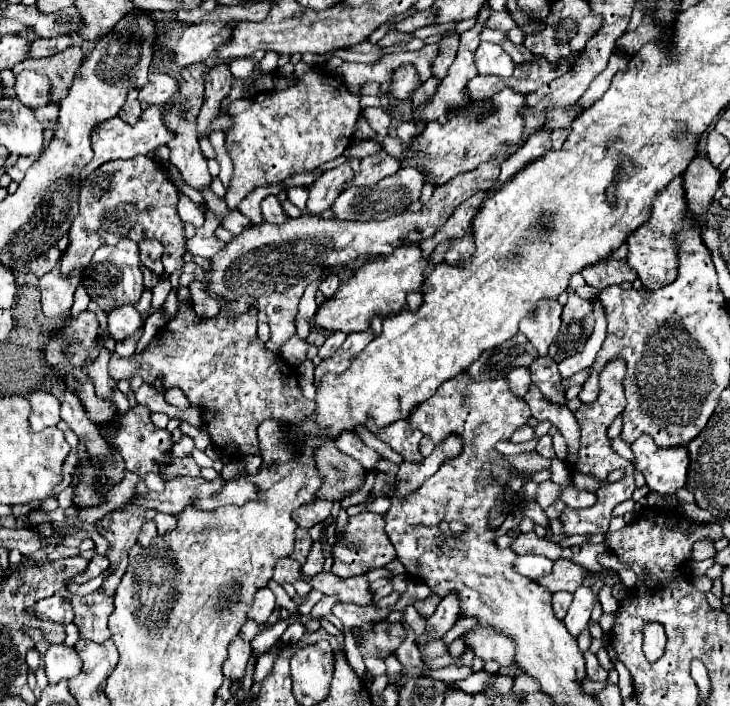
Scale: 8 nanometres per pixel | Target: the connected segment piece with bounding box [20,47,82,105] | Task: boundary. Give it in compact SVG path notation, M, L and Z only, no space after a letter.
M70 47L46 59L28 59L20 63L22 69L36 71L50 79L50 105L60 105L62 97L66 97L74 77L78 75L78 63L82 63L82 59L74 51L80 51L80 47Z

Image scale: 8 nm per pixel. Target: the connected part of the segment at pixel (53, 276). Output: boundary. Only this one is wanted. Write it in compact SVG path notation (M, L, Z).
M54 267L50 273L46 273L40 279L42 311L48 319L68 319L78 281L80 281L80 275L60 279L58 267Z

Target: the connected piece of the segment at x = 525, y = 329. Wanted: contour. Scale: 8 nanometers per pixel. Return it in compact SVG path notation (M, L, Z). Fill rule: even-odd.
M540 301L536 315L532 319L520 321L520 331L528 337L528 341L536 347L540 355L548 355L548 347L560 329L562 305L558 301Z

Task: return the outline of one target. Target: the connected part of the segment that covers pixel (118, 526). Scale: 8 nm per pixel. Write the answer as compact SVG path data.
M134 501L122 505L120 509L108 513L100 525L104 529L108 529L104 533L106 541L110 543L110 551L108 551L108 559L110 559L110 567L114 569L114 573L104 581L104 589L106 595L114 595L118 581L122 581L126 567L128 567L128 549L138 541L138 533L142 531L144 525L144 513L146 509L142 509L140 505L134 505Z

